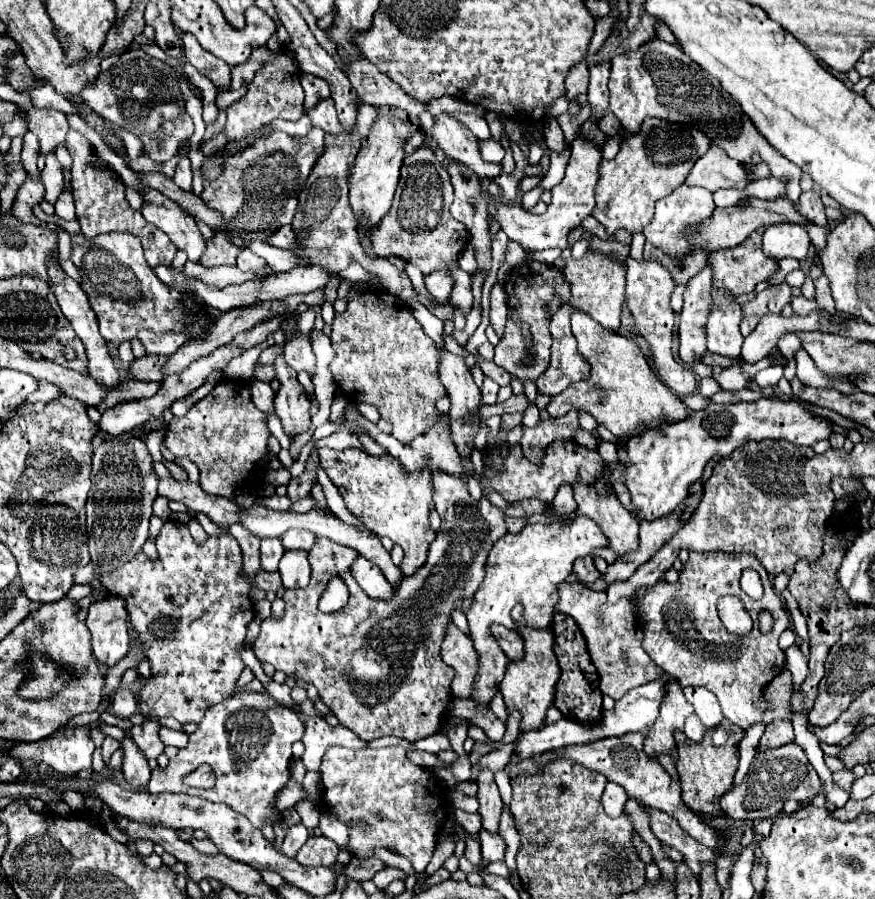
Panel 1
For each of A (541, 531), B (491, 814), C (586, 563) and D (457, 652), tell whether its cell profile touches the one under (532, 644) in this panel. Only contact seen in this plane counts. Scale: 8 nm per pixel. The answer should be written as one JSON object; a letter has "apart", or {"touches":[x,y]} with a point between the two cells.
{"A":{"touches":[503,676]},"B":"apart","C":"apart","D":"apart"}

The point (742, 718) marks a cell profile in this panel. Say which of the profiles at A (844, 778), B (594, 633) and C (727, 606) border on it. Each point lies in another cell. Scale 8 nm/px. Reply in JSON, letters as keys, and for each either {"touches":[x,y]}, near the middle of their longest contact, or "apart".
{"A":"apart","B":{"touches":[644,649]},"C":{"touches":[724,625]}}

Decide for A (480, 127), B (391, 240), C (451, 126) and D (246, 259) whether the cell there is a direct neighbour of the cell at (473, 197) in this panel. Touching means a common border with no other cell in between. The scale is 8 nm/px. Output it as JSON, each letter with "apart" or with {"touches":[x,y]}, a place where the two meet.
{"A":"apart","B":{"touches":[452,201]},"C":{"touches":[463,163]},"D":"apart"}

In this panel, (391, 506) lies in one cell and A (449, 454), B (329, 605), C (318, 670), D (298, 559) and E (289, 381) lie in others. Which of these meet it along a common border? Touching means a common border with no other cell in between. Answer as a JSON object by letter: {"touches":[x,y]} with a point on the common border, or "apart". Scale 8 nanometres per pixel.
{"A":{"touches":[396,459]},"B":"apart","C":{"touches":[425,560]},"D":"apart","E":"apart"}

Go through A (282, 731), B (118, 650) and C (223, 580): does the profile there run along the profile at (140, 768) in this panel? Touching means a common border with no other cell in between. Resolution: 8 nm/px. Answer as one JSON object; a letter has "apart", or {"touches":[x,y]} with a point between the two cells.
{"A":{"touches":[148,779]},"B":"apart","C":{"touches":[138,747]}}

